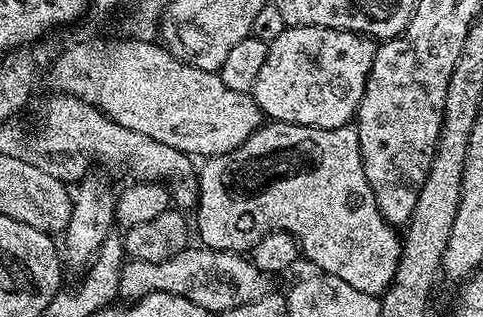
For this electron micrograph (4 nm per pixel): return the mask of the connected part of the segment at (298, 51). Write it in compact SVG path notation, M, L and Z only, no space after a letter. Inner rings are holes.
M291 25L275 41L269 42L269 47L264 68L260 70L260 75L256 75L252 96L270 121L335 129L355 120L358 104L364 95L366 76L374 62L376 45L371 38L365 33L353 33L348 29Z

